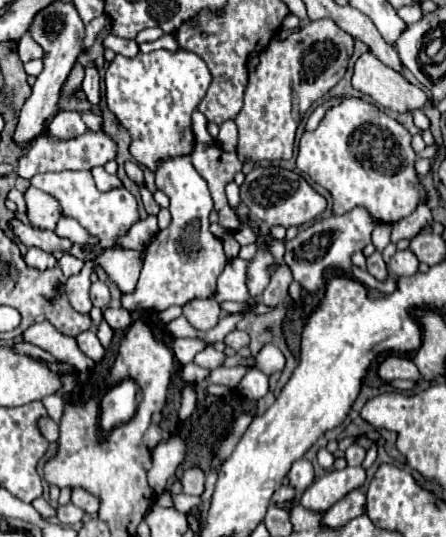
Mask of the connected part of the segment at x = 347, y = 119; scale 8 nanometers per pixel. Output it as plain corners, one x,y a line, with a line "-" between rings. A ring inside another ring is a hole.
350,96
330,108
316,130
304,132
298,144
296,166
334,196
334,214
344,214
356,206
364,206
372,218
380,222
396,222
412,214
416,204
424,200
424,188
416,180
414,158
416,154
410,146
410,134
402,124
380,112
374,104

